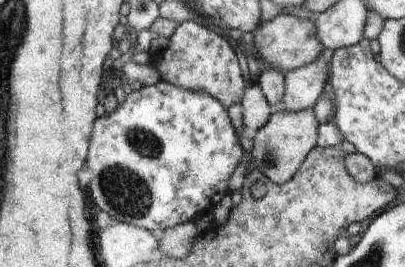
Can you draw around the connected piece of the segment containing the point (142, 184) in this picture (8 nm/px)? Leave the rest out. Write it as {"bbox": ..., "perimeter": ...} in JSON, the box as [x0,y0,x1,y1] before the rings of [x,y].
{"bbox":[87,80,243,236],"perimeter":[[[159,80],[155,84],[145,85],[139,90],[129,90],[126,93],[125,100],[114,111],[107,113],[95,120],[95,128],[93,128],[93,136],[91,136],[91,144],[89,144],[89,156],[87,156],[87,166],[93,172],[93,180],[89,182],[89,194],[95,202],[97,208],[101,208],[112,219],[119,223],[127,223],[135,225],[142,229],[152,232],[155,236],[159,236],[165,229],[195,221],[197,216],[202,212],[211,211],[216,204],[227,193],[227,182],[233,174],[233,170],[239,160],[243,156],[243,147],[239,143],[239,136],[231,125],[227,109],[209,93],[203,91],[193,92],[189,89],[173,86],[171,83]]]}

